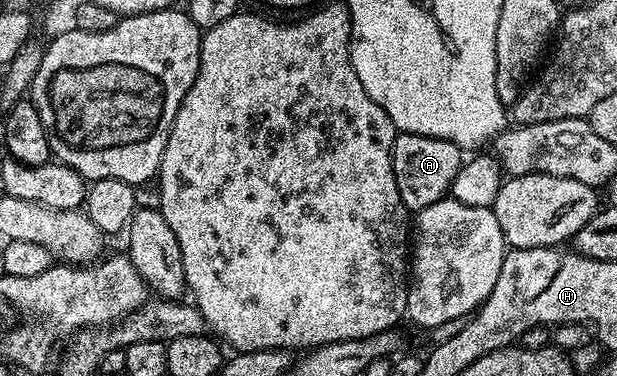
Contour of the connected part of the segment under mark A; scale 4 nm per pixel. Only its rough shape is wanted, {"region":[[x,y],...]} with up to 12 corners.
{"region":[[397,134],[393,172],[416,213],[452,192],[462,148]]}

